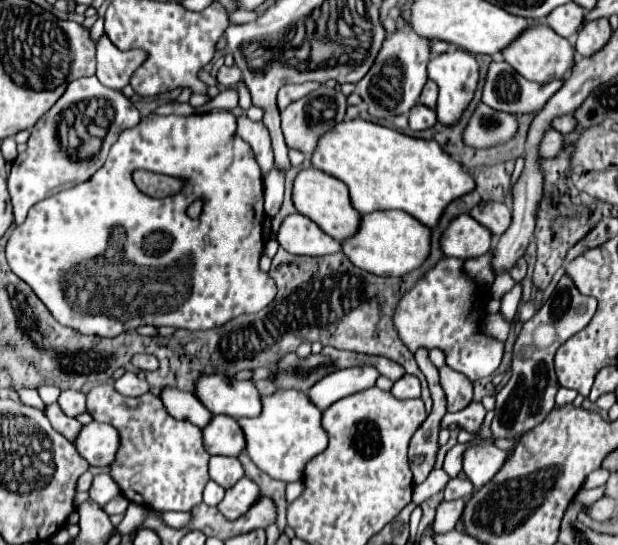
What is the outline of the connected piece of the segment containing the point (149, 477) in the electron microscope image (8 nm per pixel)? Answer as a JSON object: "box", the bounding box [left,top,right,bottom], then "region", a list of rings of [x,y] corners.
{"box":[87,384,211,512],"region":[[[101,384],[95,386],[87,394],[87,412],[95,421],[101,421],[115,426],[121,432],[121,448],[117,452],[117,460],[111,464],[111,476],[119,484],[123,496],[129,502],[145,504],[145,498],[161,498],[159,510],[179,510],[187,512],[193,510],[203,502],[203,488],[211,480],[207,472],[209,452],[203,448],[203,436],[197,426],[191,422],[175,420],[163,406],[161,398],[153,396],[151,392],[139,396],[139,398],[127,398],[121,396],[113,386]]]}

